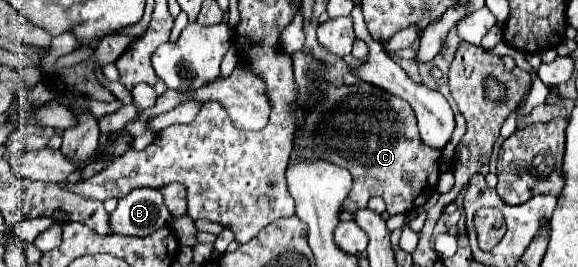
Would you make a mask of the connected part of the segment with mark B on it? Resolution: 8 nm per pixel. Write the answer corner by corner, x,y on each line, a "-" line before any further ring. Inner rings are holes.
134,189
118,201
118,209
110,215
110,225
120,235
146,237
168,223
170,213
158,189

